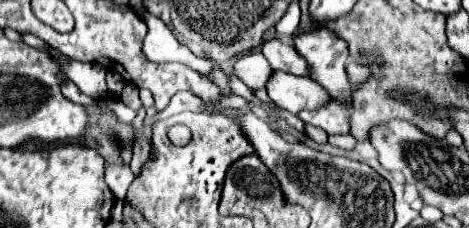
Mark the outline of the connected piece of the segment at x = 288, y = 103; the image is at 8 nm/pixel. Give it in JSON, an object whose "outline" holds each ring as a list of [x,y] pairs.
{"outline":[[[279,70],[269,76],[265,88],[269,98],[291,114],[299,114],[301,110],[317,110],[329,100],[327,90],[317,86],[311,78],[285,74]]]}

